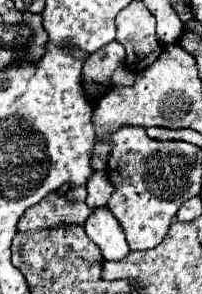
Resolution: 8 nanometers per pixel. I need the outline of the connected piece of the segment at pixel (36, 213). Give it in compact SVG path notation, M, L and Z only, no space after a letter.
M49 193L41 203L25 211L17 227L19 231L35 231L35 229L53 229L57 227L57 223L83 225L91 213L93 209L89 209L85 203L71 203L67 197L59 193Z

